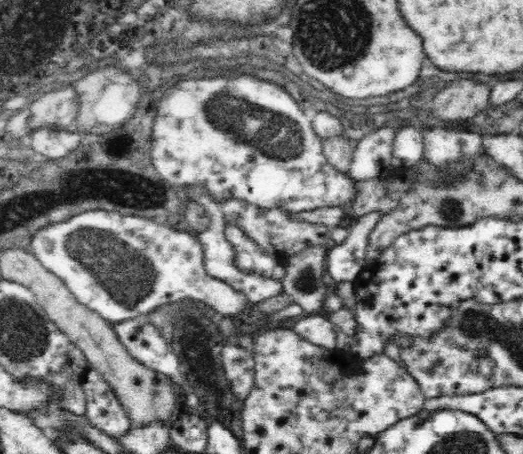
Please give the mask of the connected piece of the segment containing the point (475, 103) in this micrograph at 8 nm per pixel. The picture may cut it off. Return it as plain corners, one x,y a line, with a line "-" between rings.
456,80
434,98
434,116
440,120
472,118
489,104
490,86
474,80

